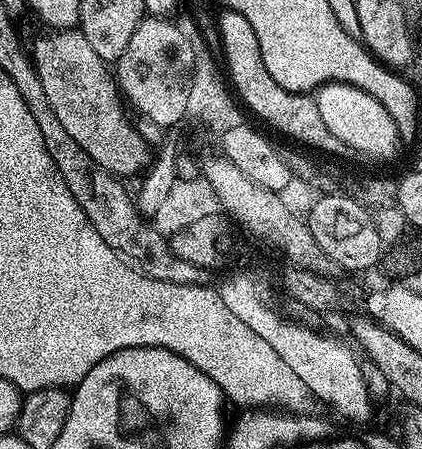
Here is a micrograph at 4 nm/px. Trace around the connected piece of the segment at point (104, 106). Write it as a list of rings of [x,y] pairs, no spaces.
[[[51,30],[33,48],[33,63],[45,86],[49,106],[77,146],[106,172],[120,178],[138,177],[152,163],[153,152],[138,127],[127,117],[124,97],[108,61],[97,58],[93,46],[78,30]]]

